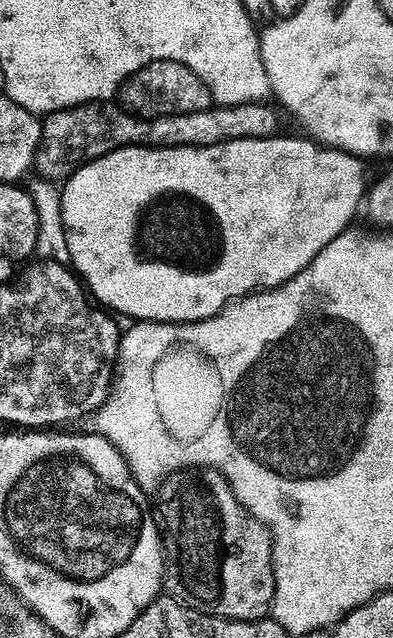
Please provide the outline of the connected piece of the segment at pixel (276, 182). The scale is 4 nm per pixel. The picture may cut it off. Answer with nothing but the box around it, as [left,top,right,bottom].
[60,135,368,324]

